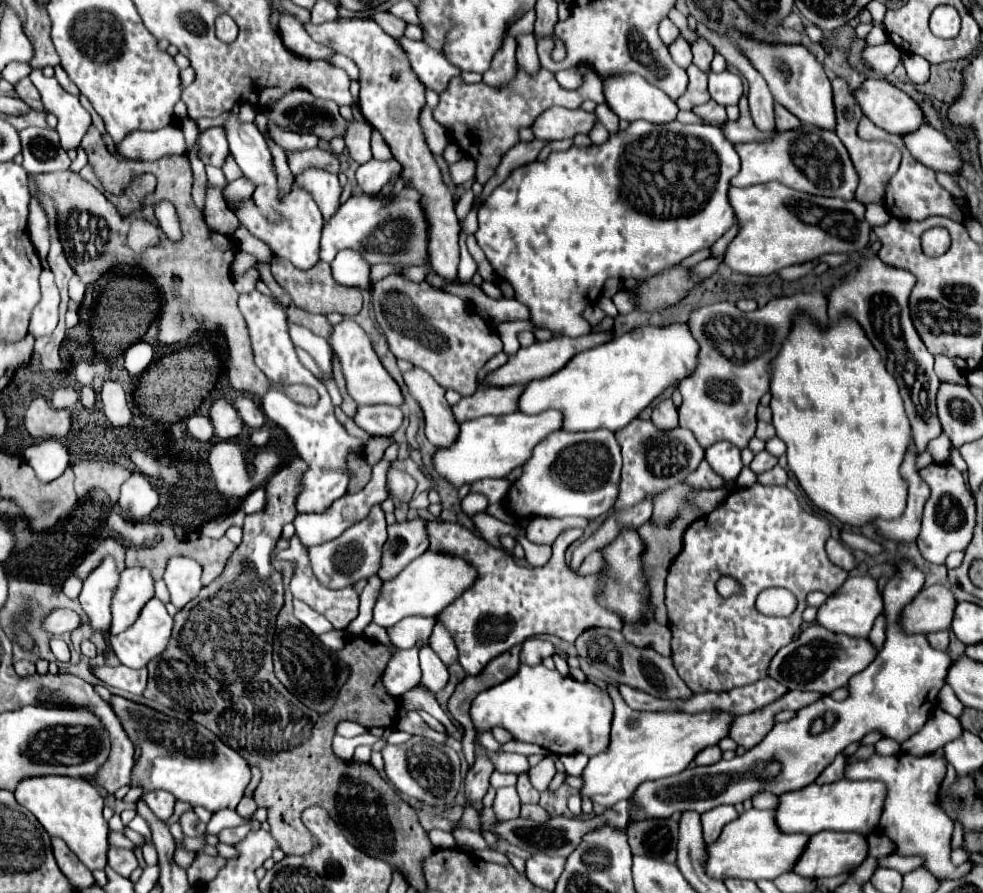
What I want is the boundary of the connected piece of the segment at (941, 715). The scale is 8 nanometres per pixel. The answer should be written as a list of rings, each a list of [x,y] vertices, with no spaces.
[[[936,707],[926,721],[924,729],[916,735],[912,735],[908,741],[902,743],[902,753],[908,755],[928,755],[936,749],[942,749],[948,741],[954,741],[964,733],[960,721],[952,715],[948,715],[944,709]]]

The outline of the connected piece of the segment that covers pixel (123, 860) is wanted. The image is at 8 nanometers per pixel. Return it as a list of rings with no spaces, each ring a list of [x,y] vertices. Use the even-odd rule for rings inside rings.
[[[108,849],[108,865],[122,877],[130,877],[130,873],[138,867],[136,855],[128,849]]]

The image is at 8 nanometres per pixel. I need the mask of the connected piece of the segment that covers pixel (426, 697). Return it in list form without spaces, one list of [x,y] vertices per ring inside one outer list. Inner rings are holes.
[[[424,683],[404,695],[402,707],[406,707],[406,711],[426,711],[426,713],[434,715],[440,723],[444,723],[444,725],[448,727],[448,733],[450,733],[450,735],[454,735],[456,739],[462,737],[462,733],[458,733],[458,731],[454,729],[454,725],[450,723],[450,717],[448,717],[448,715],[442,711],[442,707],[438,705],[434,693],[432,693]]]

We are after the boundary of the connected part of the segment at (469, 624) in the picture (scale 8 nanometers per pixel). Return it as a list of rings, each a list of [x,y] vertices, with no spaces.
[[[438,519],[428,521],[428,537],[432,551],[458,555],[478,571],[472,589],[468,589],[438,617],[438,621],[454,635],[460,651],[458,659],[468,675],[478,675],[494,657],[534,635],[556,635],[574,643],[580,633],[592,627],[620,631],[624,625],[616,613],[602,609],[596,601],[600,575],[578,577],[564,561],[568,545],[582,537],[582,529],[566,529],[560,533],[552,545],[552,559],[544,567],[520,567],[512,555],[492,547],[458,523],[444,523]]]

